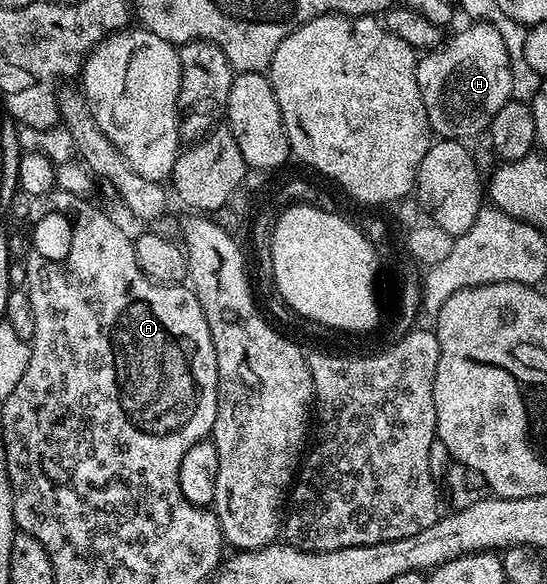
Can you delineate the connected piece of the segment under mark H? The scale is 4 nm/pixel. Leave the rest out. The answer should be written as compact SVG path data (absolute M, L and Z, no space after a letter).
M478 21L468 23L461 33L456 33L452 38L445 40L436 46L435 49L425 52L423 56L416 62L416 78L418 79L418 91L422 91L422 103L426 107L426 115L428 116L428 124L435 136L440 139L469 139L468 137L476 137L485 132L488 124L494 119L494 115L498 115L498 111L502 111L505 103L512 100L512 72L510 71L510 55L506 55L506 43L502 43L502 35L498 35L498 31L493 25L487 21Z

